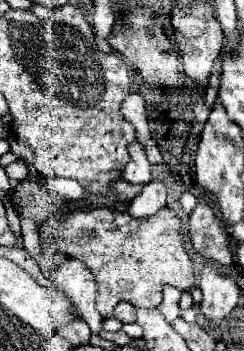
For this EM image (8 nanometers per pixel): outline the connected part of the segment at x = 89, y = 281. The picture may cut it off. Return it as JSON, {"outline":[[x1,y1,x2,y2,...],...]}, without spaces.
{"outline":[[77,259,63,261,53,275,53,283,63,291,77,315,89,325,91,333,99,333,103,317,95,309,95,277,85,263]]}

